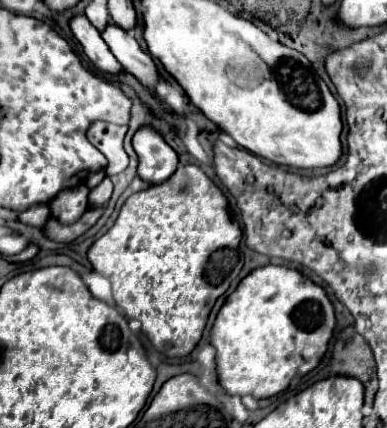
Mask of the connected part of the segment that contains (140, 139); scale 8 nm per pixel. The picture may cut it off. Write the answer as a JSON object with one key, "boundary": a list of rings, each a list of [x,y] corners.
{"boundary":[[[141,126],[133,134],[133,150],[139,156],[139,178],[149,184],[167,180],[177,170],[177,152],[151,126]]]}

